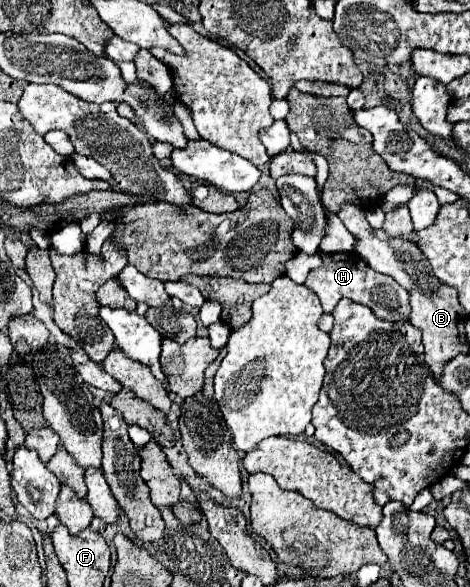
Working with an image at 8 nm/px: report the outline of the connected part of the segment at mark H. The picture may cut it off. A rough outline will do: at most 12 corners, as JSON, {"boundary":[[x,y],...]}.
{"boundary":[[323,253],[305,281],[323,305],[341,297],[409,323],[409,293],[357,253]]}

